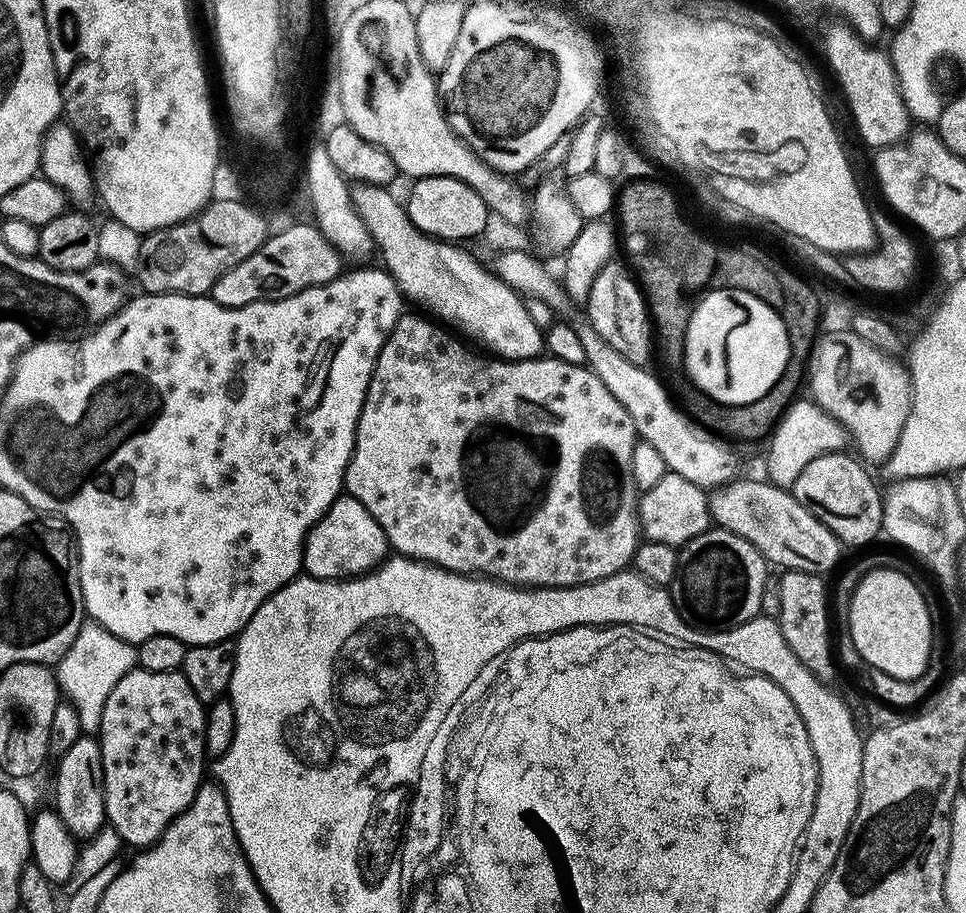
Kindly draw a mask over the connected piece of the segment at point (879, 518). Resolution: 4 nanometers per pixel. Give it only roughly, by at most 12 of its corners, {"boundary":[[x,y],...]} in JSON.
{"boundary":[[847,451],[815,456],[790,489],[860,548],[884,527],[884,496]]}

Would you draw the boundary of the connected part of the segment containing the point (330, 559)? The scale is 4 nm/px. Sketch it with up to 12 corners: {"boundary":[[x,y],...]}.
{"boundary":[[341,494],[304,537],[303,571],[351,580],[389,556],[386,530]]}

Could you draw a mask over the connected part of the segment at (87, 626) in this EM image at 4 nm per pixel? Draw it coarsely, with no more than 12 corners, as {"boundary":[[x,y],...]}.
{"boundary":[[85,619],[55,665],[85,733],[99,733],[110,690],[137,645]]}

